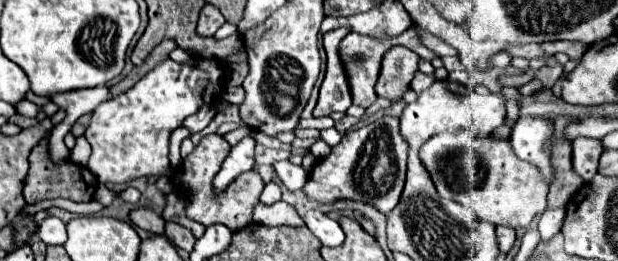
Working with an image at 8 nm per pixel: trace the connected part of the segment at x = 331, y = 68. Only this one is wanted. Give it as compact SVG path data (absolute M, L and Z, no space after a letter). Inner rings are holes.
M339 27L323 33L323 47L327 53L327 73L319 91L319 101L313 111L315 117L331 115L333 111L347 111L351 107L349 83L345 81L345 69L339 57L339 43L351 31L351 27Z

